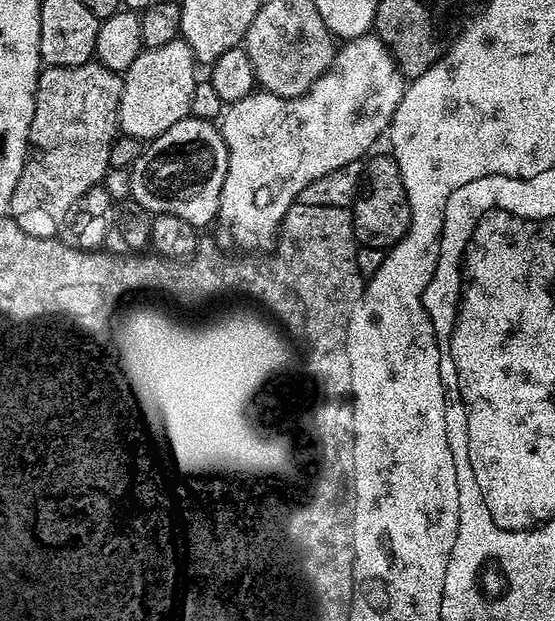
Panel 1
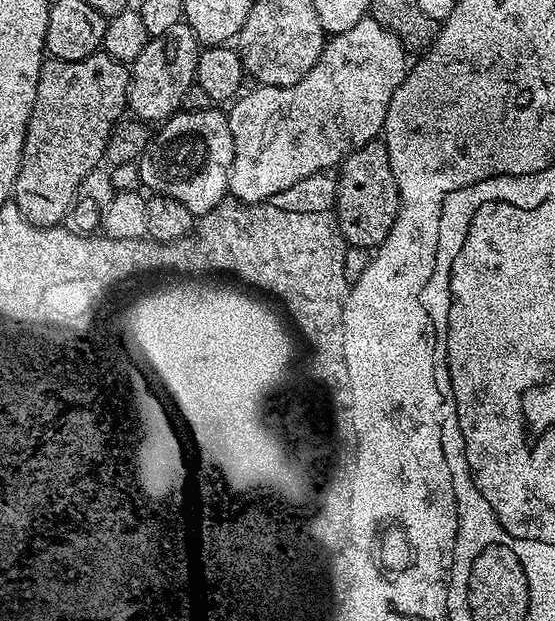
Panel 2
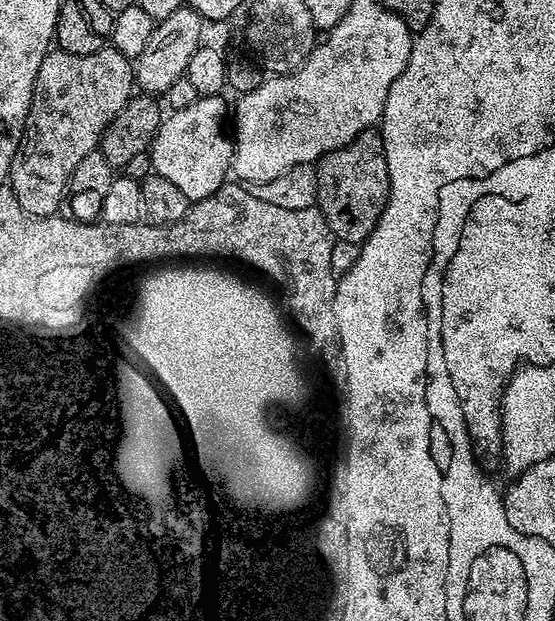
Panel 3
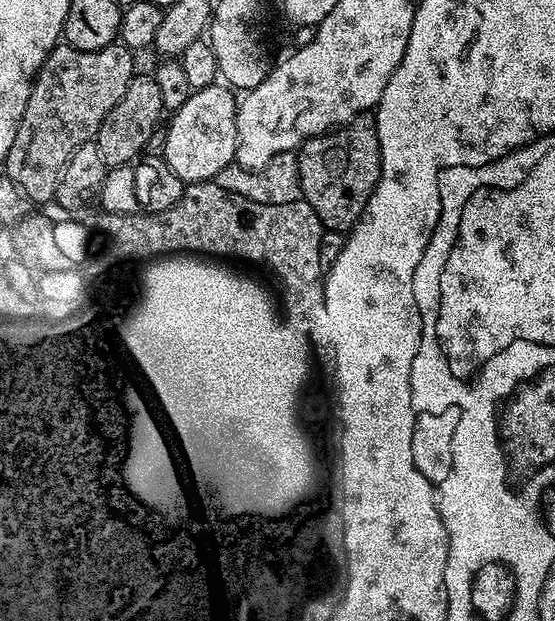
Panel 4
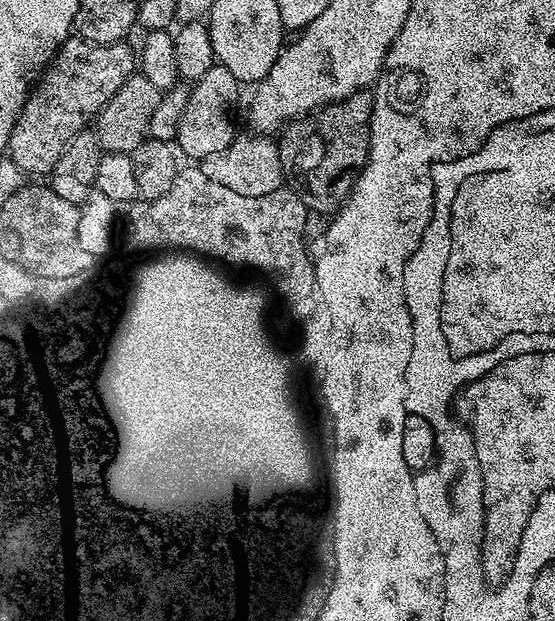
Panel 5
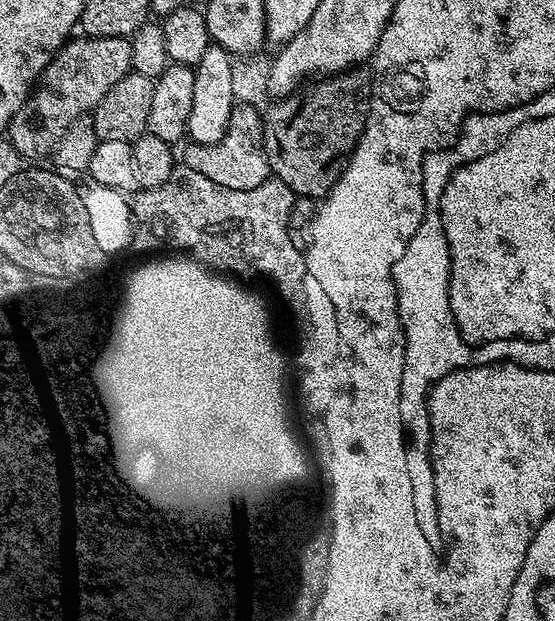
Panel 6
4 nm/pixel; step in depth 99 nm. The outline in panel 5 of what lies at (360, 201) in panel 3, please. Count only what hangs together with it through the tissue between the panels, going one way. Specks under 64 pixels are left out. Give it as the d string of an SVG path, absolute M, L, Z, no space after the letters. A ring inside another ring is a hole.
M358 91L285 124L279 133L280 161L287 187L297 192L313 213L335 213L348 199L357 170L368 163L372 97L371 91Z

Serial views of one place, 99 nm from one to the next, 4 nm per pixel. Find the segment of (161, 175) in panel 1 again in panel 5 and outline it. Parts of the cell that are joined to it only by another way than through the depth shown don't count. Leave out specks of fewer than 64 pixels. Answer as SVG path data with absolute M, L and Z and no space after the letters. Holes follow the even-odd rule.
M219 62L202 78L191 85L188 93L186 114L182 114L182 122L178 126L175 143L179 151L189 156L189 161L199 162L208 156L218 154L230 146L234 129L232 129L232 107L236 104L236 95L242 90L234 74ZM184 151L184 152L183 152Z

